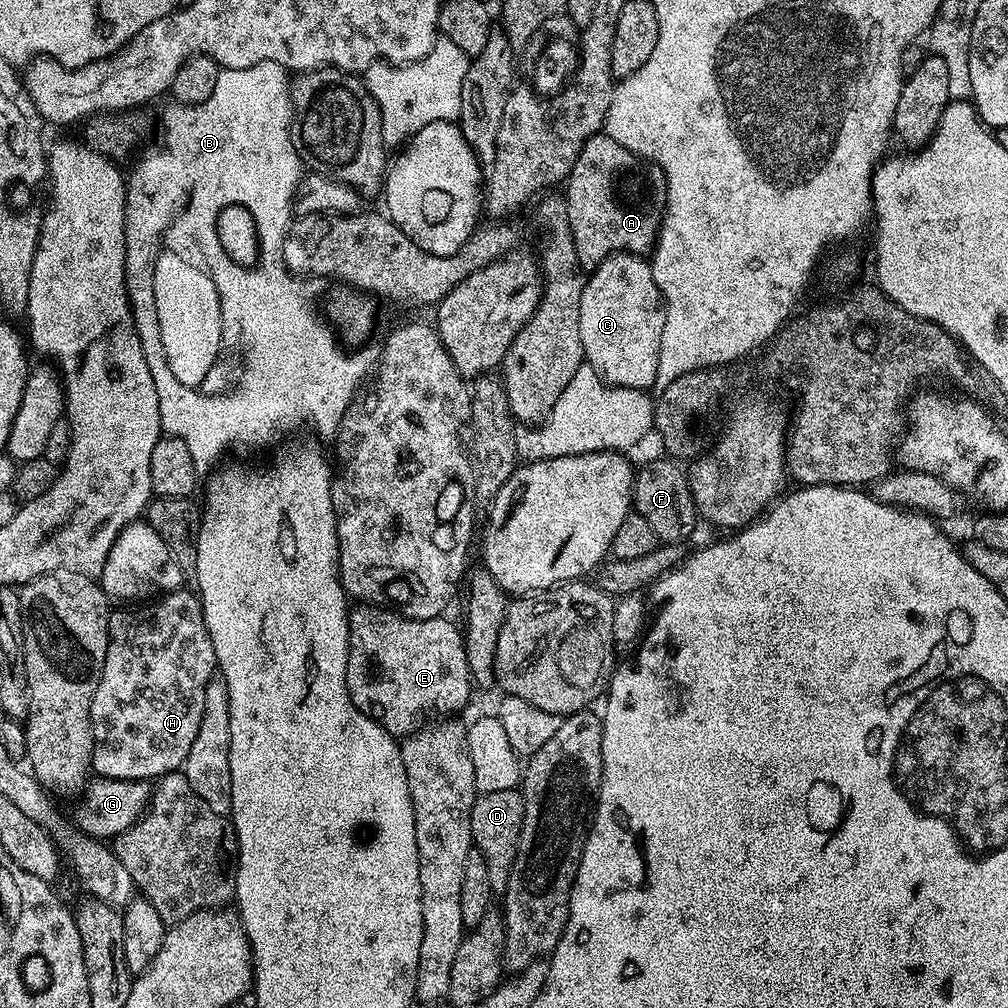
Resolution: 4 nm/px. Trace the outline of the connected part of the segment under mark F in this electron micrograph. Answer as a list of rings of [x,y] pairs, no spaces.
[[[648,460],[637,467],[632,482],[632,503],[634,510],[650,522],[657,541],[665,544],[684,542],[684,539],[696,528],[698,513],[692,491],[688,485],[687,471],[672,460]]]

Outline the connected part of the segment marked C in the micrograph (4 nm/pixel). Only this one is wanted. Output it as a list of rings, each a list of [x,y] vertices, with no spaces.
[[[617,252],[615,256],[608,256],[599,266],[591,269],[590,275],[584,281],[582,290],[582,302],[578,314],[578,334],[582,338],[582,350],[586,364],[593,368],[607,385],[614,388],[638,388],[651,389],[656,383],[658,374],[658,354],[662,346],[662,326],[664,325],[664,302],[660,294],[660,288],[654,282],[652,265],[643,255],[630,252]]]

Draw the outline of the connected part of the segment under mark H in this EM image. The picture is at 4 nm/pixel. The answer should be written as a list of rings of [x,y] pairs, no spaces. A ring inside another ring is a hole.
[[[177,590],[165,592],[151,602],[139,606],[124,606],[121,612],[108,613],[108,645],[106,646],[106,662],[102,666],[102,674],[98,678],[98,690],[94,690],[94,698],[90,702],[90,718],[92,719],[92,772],[97,777],[109,776],[111,780],[147,780],[165,776],[168,772],[183,769],[184,759],[190,754],[190,746],[194,746],[194,738],[198,735],[198,725],[202,723],[202,710],[206,706],[206,686],[210,678],[217,675],[218,665],[214,654],[214,642],[210,642],[210,634],[206,630],[206,618],[202,614],[200,597],[195,591]]]

